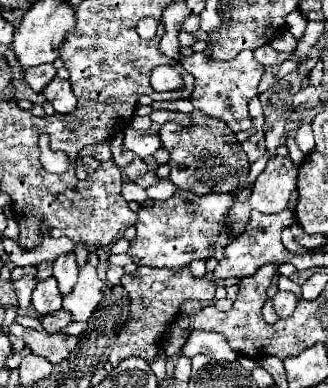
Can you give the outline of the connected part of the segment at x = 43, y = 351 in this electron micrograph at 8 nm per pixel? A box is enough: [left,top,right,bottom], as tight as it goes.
[23,329,77,365]

